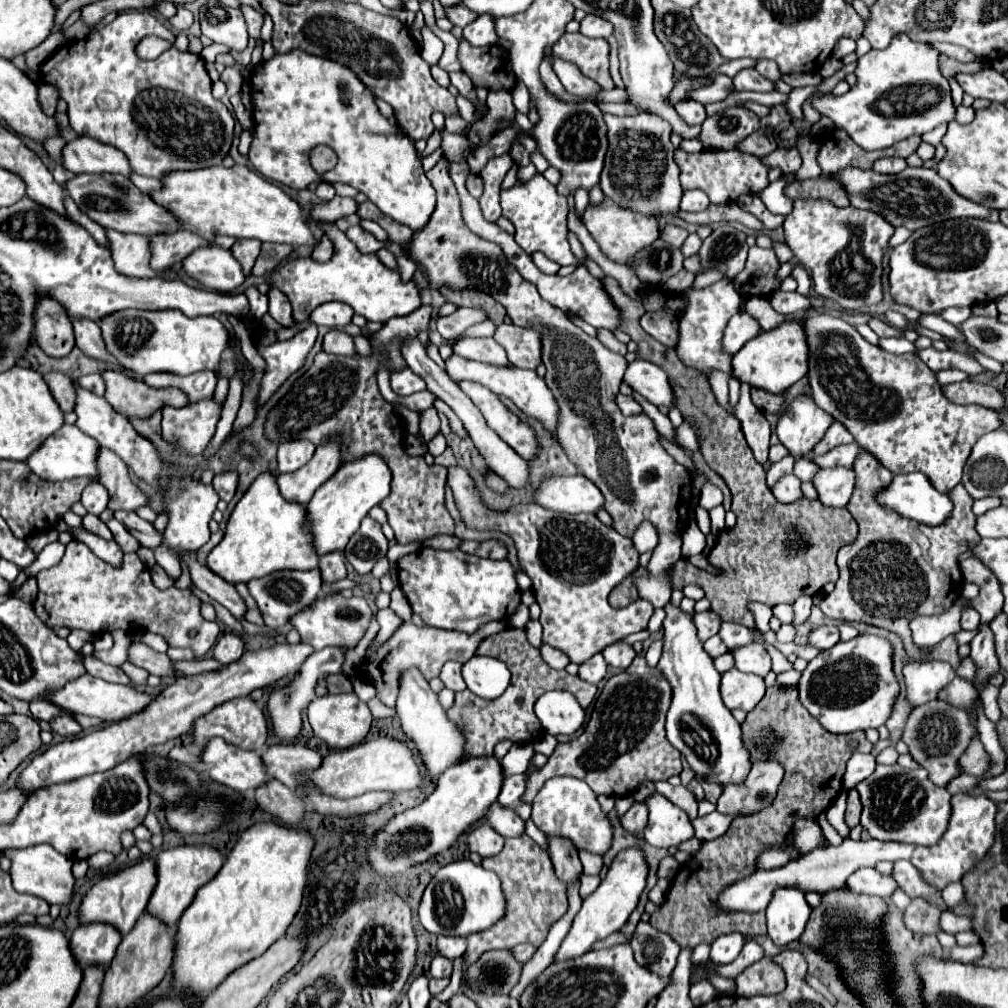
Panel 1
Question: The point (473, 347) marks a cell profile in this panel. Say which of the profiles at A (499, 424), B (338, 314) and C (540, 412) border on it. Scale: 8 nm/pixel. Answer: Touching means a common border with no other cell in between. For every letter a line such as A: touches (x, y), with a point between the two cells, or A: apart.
A: apart
B: apart
C: touches (481, 361)

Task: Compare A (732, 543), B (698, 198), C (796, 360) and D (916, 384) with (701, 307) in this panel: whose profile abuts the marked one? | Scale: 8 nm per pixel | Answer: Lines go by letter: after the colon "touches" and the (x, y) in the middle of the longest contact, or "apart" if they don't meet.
A: touches (689, 366)
B: apart
C: touches (730, 365)
D: touches (740, 303)

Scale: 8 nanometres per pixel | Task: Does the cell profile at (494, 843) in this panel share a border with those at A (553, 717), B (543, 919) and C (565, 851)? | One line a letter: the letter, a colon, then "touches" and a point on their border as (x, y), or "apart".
A: apart
B: touches (496, 853)
C: apart

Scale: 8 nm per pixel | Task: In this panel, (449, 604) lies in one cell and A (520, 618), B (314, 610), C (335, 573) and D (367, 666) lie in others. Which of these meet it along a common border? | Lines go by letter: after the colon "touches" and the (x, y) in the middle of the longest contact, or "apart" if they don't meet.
A: touches (514, 612)
B: apart
C: apart
D: touches (462, 631)

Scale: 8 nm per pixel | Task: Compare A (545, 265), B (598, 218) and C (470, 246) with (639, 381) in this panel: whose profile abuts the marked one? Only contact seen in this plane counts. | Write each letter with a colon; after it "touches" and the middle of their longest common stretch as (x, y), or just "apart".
A: apart
B: apart
C: touches (624, 372)

